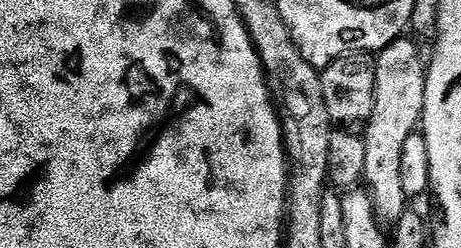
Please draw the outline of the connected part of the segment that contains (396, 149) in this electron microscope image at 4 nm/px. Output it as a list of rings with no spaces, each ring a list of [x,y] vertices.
[[[402,36],[376,55],[375,108],[363,126],[367,148],[363,182],[371,196],[377,217],[385,224],[398,222],[407,209],[407,199],[399,177],[403,144],[407,136],[411,136],[420,127],[421,113],[425,107],[427,66],[423,58],[421,62],[421,50],[416,44],[418,45],[412,37]]]

